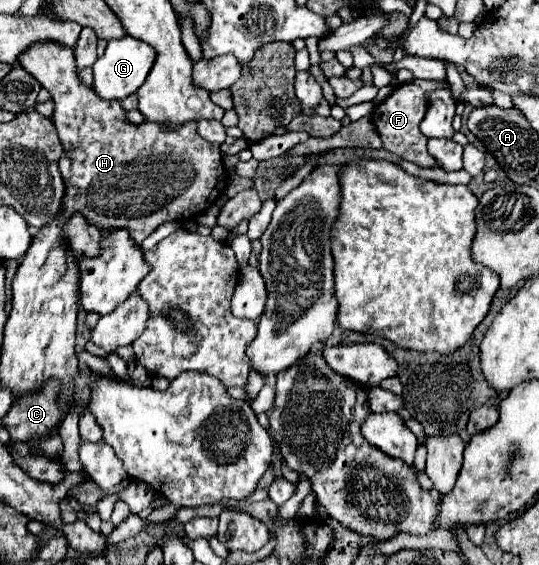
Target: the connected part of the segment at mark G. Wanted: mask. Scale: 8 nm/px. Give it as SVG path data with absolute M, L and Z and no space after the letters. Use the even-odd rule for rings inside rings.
M127 36L119 38L119 40L111 40L107 44L105 54L101 58L97 58L97 62L93 64L93 90L95 90L95 94L105 100L123 100L129 94L137 92L153 66L153 58L155 58L153 48L141 40L127 38Z

